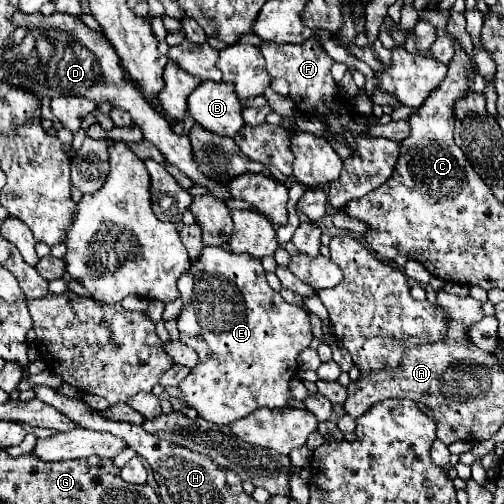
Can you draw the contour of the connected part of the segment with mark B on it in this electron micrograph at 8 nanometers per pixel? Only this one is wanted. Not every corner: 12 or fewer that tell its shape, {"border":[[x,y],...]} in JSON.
{"border":[[202,82],[188,112],[218,136],[244,126],[226,82]]}

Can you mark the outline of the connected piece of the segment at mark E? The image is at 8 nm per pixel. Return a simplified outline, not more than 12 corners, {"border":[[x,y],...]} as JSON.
{"border":[[262,262],[180,276],[182,402],[214,424],[288,408],[310,314]]}

